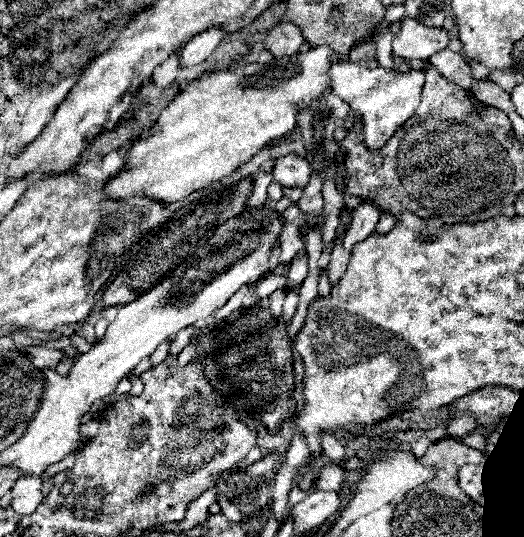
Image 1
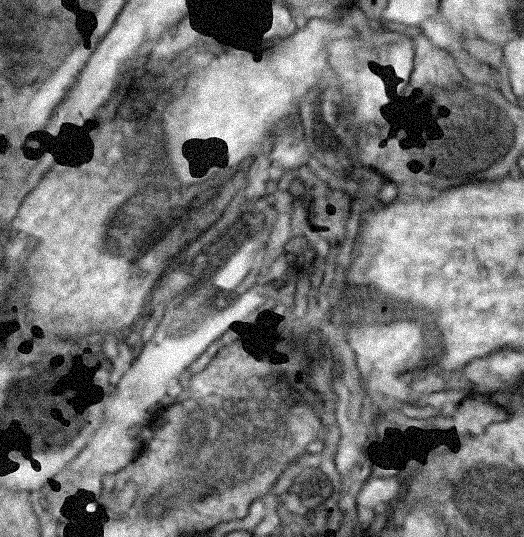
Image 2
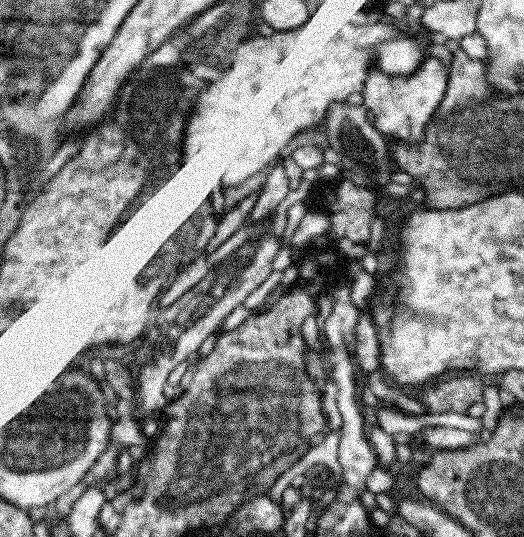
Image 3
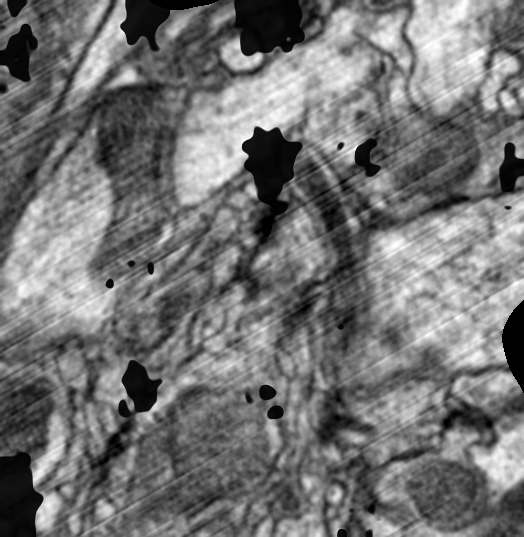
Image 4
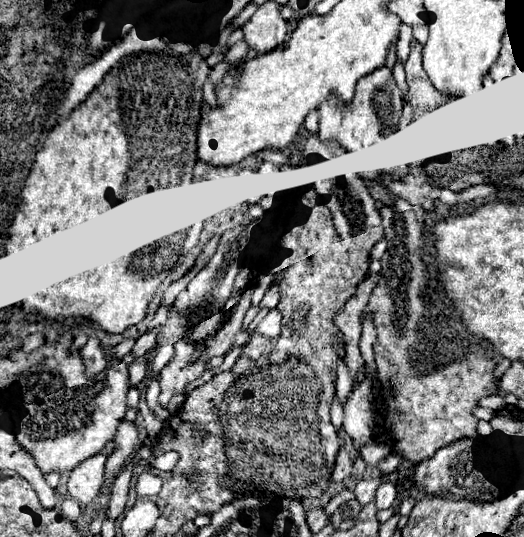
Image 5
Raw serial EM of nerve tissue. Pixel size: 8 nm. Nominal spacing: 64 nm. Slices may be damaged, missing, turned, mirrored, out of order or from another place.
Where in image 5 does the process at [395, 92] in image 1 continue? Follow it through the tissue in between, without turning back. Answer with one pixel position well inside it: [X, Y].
[371, 127]

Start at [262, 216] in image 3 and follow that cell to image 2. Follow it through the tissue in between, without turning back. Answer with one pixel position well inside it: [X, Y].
[257, 180]

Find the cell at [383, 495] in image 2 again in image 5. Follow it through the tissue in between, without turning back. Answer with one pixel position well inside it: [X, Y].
[386, 495]

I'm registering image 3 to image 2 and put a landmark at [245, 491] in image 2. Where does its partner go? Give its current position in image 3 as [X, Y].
[250, 486]

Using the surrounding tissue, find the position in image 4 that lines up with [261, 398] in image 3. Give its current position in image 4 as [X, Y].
[220, 425]

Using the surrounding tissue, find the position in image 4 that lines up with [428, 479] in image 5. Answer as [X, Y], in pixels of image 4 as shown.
[382, 487]

